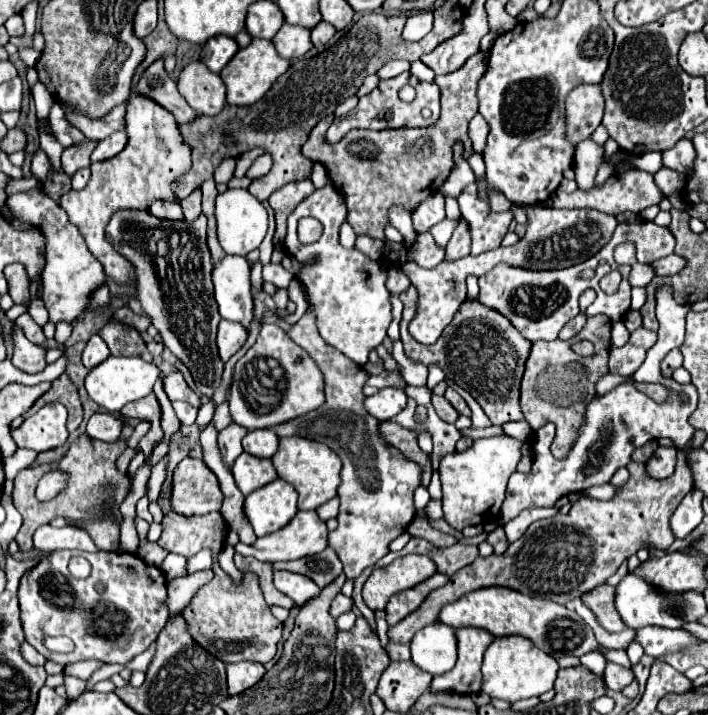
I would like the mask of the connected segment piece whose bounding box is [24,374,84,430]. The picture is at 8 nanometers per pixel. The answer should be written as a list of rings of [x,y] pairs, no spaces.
[[[66,374],[58,376],[52,382],[52,388],[34,402],[34,406],[24,414],[24,418],[26,416],[32,416],[40,406],[44,406],[48,402],[62,402],[68,408],[68,428],[70,430],[76,430],[80,426],[80,422],[83,420],[84,410],[78,391]]]

